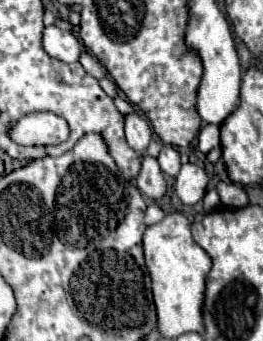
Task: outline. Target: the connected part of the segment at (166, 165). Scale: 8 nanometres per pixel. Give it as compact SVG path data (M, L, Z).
M165 144L163 150L161 150L161 154L157 156L157 162L159 162L159 166L161 166L161 170L165 174L169 174L169 176L177 176L179 174L181 160L179 160L179 152L173 146Z

